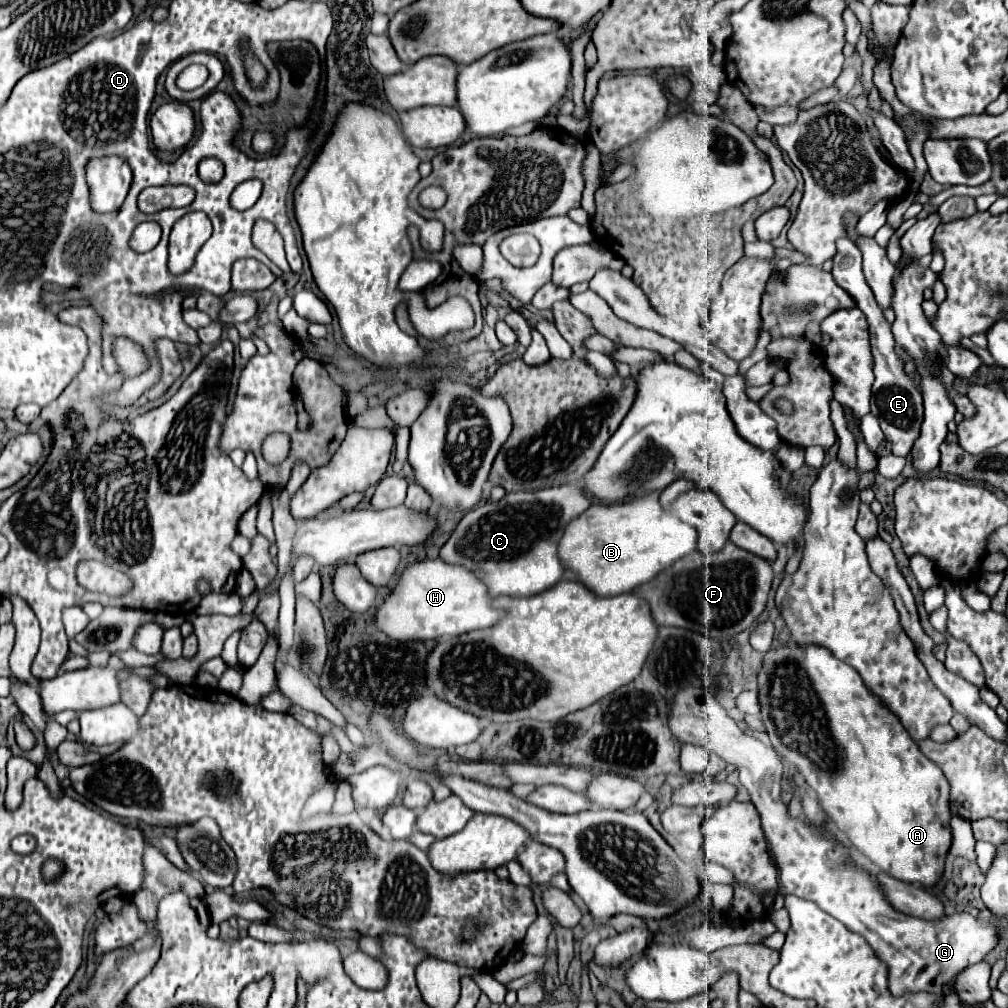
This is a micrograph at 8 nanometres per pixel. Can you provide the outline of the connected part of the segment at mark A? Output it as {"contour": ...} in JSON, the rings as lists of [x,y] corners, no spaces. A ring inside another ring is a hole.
{"contour":[[[779,647],[767,653],[757,677],[761,719],[771,743],[783,759],[797,767],[817,799],[821,797],[819,805],[829,821],[883,873],[911,885],[933,887],[945,871],[953,839],[949,825],[953,815],[949,809],[949,783],[943,771],[919,751],[899,719],[887,715],[867,695],[855,669],[839,659],[831,659],[823,647]]]}

